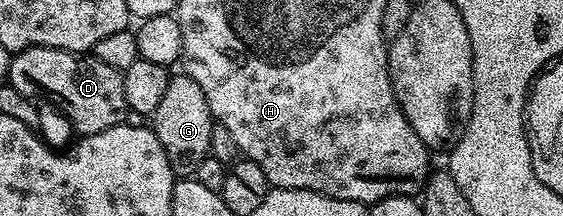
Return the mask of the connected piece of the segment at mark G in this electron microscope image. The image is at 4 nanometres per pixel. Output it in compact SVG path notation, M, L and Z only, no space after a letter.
M174 74L159 101L159 109L155 109L151 116L153 132L155 137L159 137L159 145L163 145L163 153L167 153L167 161L174 176L196 176L199 165L210 158L211 129L214 122L211 105L207 105L207 97L203 97L203 89L199 89L199 85L195 85L189 75Z

